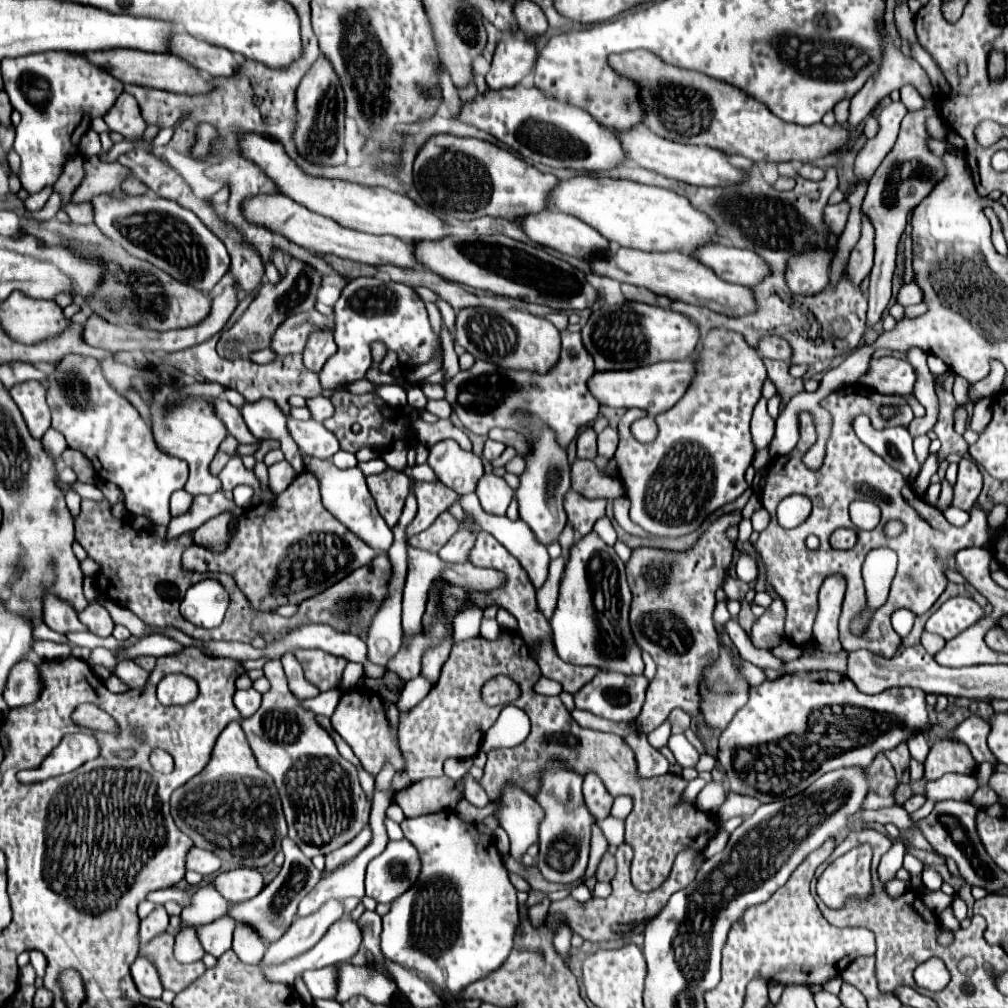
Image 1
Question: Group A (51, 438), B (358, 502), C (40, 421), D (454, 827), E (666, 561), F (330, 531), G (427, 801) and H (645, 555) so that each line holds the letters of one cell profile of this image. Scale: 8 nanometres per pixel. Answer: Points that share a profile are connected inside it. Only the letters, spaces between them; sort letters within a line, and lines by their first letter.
A
B
C
D
E H
F
G

